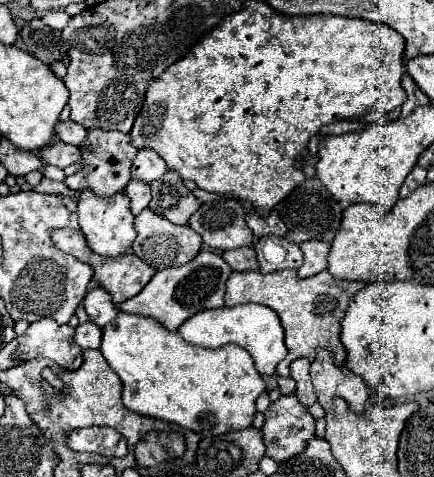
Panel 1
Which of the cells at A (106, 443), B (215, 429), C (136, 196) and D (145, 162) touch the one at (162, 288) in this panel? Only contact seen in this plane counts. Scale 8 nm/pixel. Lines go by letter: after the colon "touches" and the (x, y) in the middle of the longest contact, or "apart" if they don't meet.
A: apart
B: touches (149, 317)
C: apart
D: apart

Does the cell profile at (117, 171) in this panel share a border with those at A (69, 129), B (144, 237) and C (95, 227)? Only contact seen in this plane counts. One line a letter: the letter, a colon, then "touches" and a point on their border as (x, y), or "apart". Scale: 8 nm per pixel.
A: touches (85, 139)
B: apart
C: touches (98, 195)

